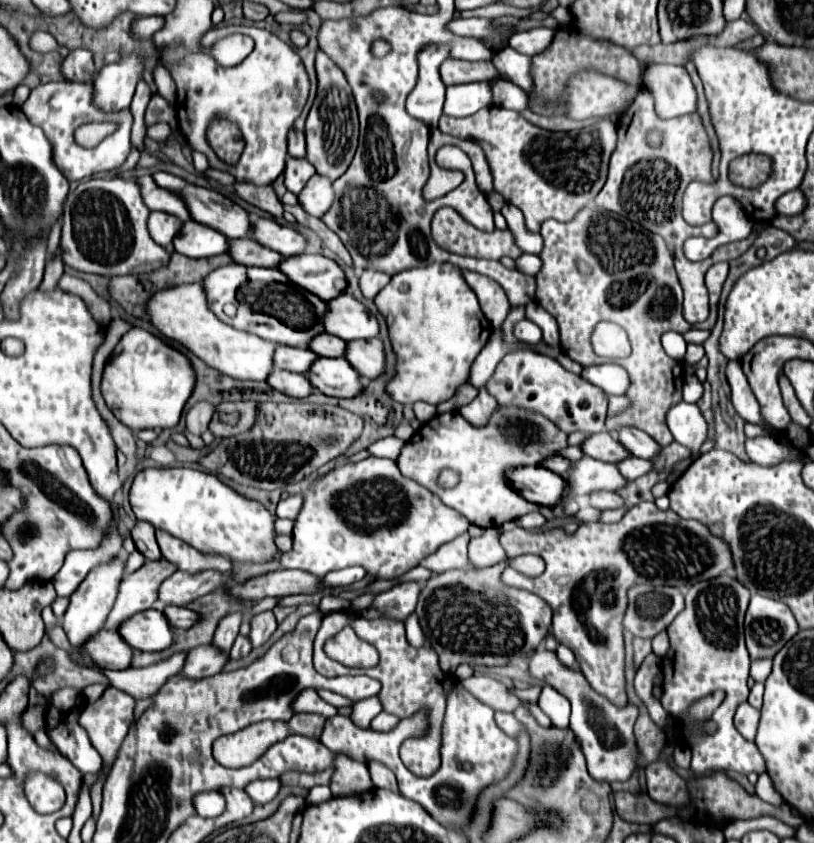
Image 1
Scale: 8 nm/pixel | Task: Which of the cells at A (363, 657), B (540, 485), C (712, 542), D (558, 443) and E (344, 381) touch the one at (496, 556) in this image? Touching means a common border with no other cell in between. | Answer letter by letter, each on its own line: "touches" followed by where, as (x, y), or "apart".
A: apart
B: apart
C: touches (502, 546)
D: touches (492, 527)
E: apart

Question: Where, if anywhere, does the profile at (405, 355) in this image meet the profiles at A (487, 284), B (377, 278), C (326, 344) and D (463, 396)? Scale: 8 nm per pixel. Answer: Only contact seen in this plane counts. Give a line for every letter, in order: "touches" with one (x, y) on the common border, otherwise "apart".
A: touches (478, 300)
B: touches (381, 289)
C: apart
D: touches (452, 396)

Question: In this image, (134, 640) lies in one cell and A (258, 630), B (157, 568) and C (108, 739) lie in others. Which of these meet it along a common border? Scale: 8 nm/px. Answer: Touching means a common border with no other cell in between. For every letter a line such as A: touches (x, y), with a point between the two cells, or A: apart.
A: apart
B: touches (134, 614)
C: apart

